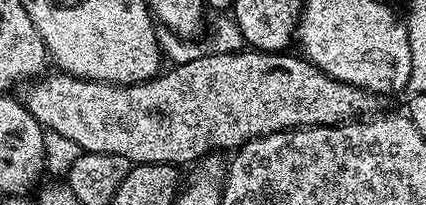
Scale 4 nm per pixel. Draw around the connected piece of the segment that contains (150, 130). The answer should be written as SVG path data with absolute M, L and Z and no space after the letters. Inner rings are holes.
M242 51L237 53L214 53L208 52L206 55L193 59L192 62L181 63L171 67L167 73L160 72L159 76L151 78L149 81L139 81L136 85L116 85L110 81L86 81L83 77L72 77L71 74L62 71L55 71L55 74L44 76L36 80L30 86L31 89L25 96L25 104L37 119L37 123L42 125L44 130L51 130L60 135L65 135L79 147L84 153L104 153L105 155L121 155L132 165L173 165L176 167L187 167L206 157L207 154L216 151L234 151L239 146L251 141L255 137L268 137L270 133L280 133L282 129L302 129L308 125L342 125L356 119L366 118L374 114L378 107L380 98L369 90L359 86L351 86L349 83L339 82L337 79L325 75L315 65L311 65L302 56L294 55L290 57L290 52L280 51L277 53L260 53L258 51Z

